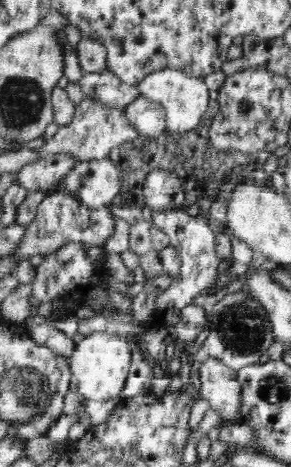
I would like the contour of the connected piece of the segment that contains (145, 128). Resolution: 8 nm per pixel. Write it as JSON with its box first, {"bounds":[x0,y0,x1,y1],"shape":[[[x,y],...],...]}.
{"bounds":[124,96,167,138],"shape":[[[139,96],[124,110],[131,126],[138,132],[140,137],[149,138],[151,136],[155,138],[155,136],[167,132],[166,114],[158,103]]]}

